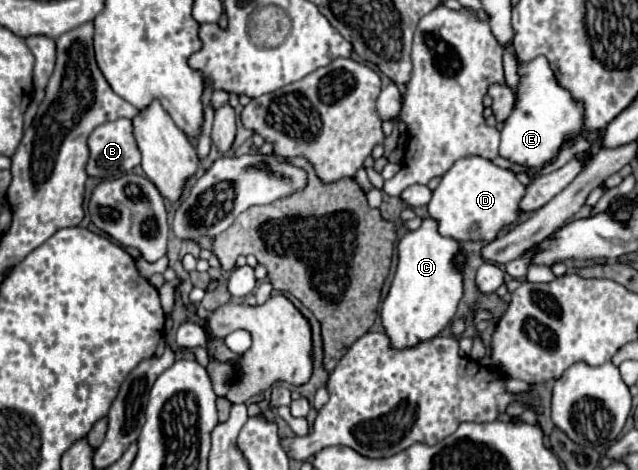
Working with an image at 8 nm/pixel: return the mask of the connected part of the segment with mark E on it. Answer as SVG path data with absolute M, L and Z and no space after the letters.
M543 56L531 60L529 64L519 64L519 76L521 82L517 102L511 116L505 120L505 128L501 130L499 154L521 166L541 168L553 156L557 156L567 138L577 138L581 134L583 108L581 104L573 102L569 92L557 84Z

